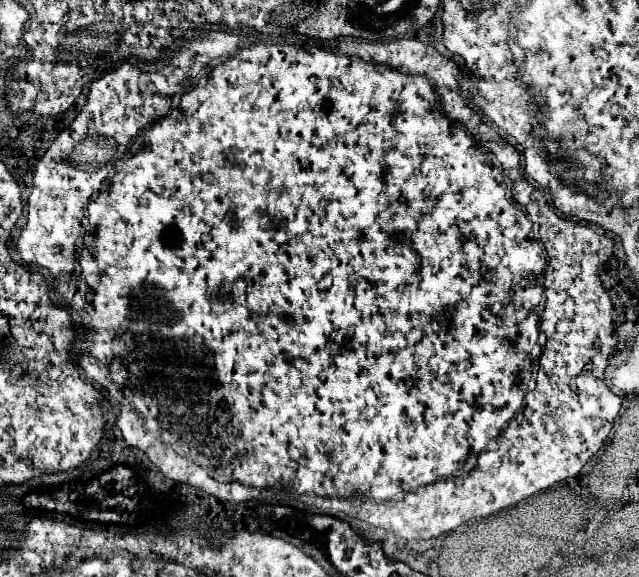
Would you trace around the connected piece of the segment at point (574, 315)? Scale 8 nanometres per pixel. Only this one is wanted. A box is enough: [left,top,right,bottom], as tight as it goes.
[17,31,621,539]

